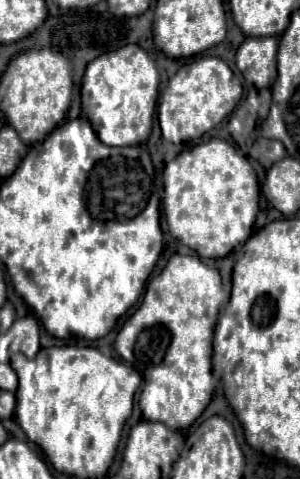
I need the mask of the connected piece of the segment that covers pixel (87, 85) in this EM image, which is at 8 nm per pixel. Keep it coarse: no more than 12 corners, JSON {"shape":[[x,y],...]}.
{"shape":[[129,44],[91,60],[83,114],[107,146],[143,144],[155,62]]}

